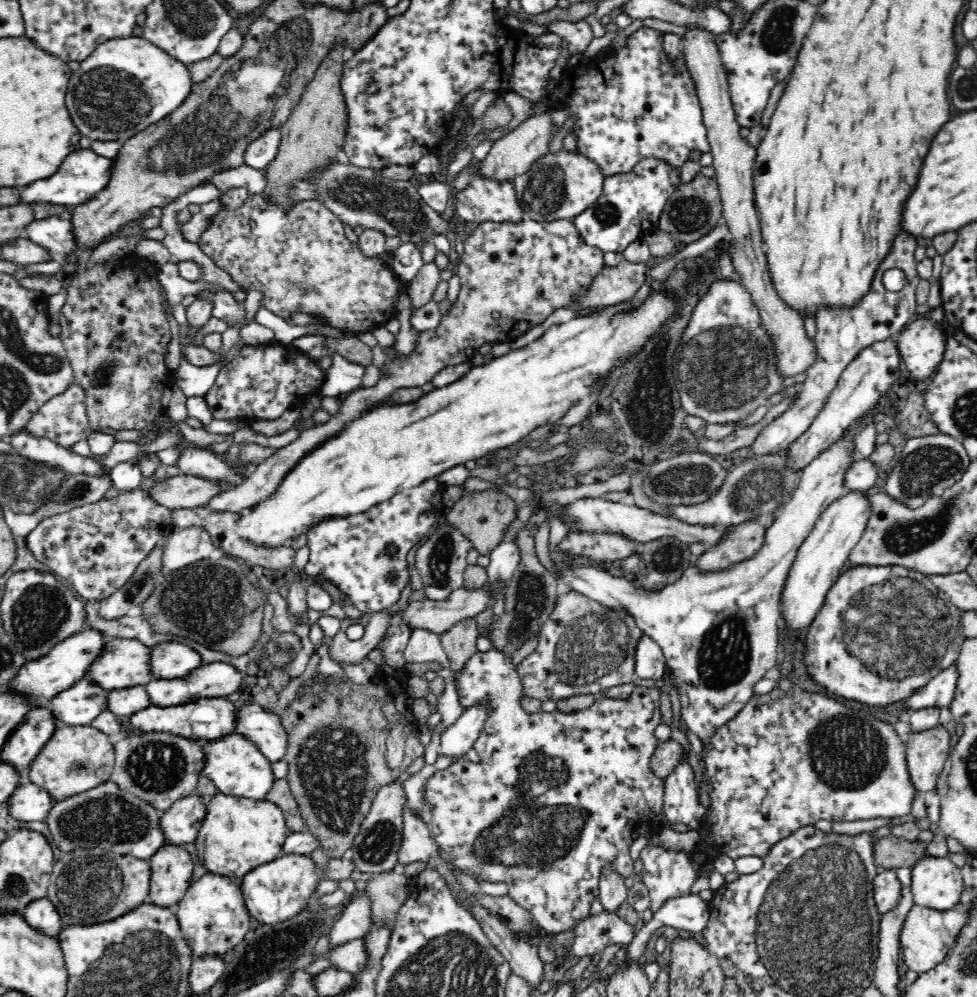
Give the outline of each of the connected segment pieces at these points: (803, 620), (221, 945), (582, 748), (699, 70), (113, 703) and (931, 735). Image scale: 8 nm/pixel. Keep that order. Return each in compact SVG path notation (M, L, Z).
M850 491L835 500L826 510L823 510L812 532L797 550L795 561L790 567L786 584L780 594L780 605L783 608L780 610L780 618L792 634L812 624L815 616L825 604L828 590L842 570L848 566L850 550L862 536L868 522L869 493Z
M208 872L190 883L174 913L180 933L192 949L193 958L206 955L223 958L228 951L235 949L242 942L252 922L238 880Z
M492 649L489 652L478 651L470 656L464 669L456 675L455 682L460 705L464 712L474 706L490 706L490 713L486 718L484 728L480 730L480 734L472 746L476 750L479 761L471 762L462 758L445 770L437 771L428 779L425 794L432 808L432 818L429 821L431 834L440 850L448 855L448 862L452 864L453 869L472 876L478 882L504 882L507 884L508 897L514 899L514 902L527 911L531 911L536 923L548 933L570 930L576 925L576 922L589 916L590 904L596 896L599 896L598 878L600 878L602 866L613 860L620 876L625 879L633 877L634 863L628 855L630 844L640 836L652 837L666 826L663 813L664 781L657 778L650 769L650 758L659 743L654 736L654 728L663 723L662 712L660 712L660 689L641 685L636 687L626 700L598 694L590 707L580 710L576 714L561 714L558 711L528 714L520 705L524 691L517 668L512 664L510 657Z
M700 28L688 29L681 41L680 49L688 65L692 80L695 82L697 95L702 107L703 121L707 128L710 152L714 157L712 167L716 169L716 178L720 185L722 197L723 220L730 226L732 234L732 262L740 280L752 296L758 308L763 325L767 328L777 356L777 369L782 376L794 376L798 372L808 370L817 361L815 341L808 337L804 328L803 316L792 309L788 303L780 299L778 290L767 265L767 253L762 252L762 232L756 220L756 204L754 195L754 162L757 149L748 145L748 141L740 134L741 126L736 121L736 113L728 93L726 69L722 67L718 45L714 41L715 34Z
M142 685L108 691L106 699L107 709L121 718L128 718L151 706L146 686Z
M942 725L913 732L905 741L906 767L914 789L921 794L936 789L938 775L947 762L950 734Z

